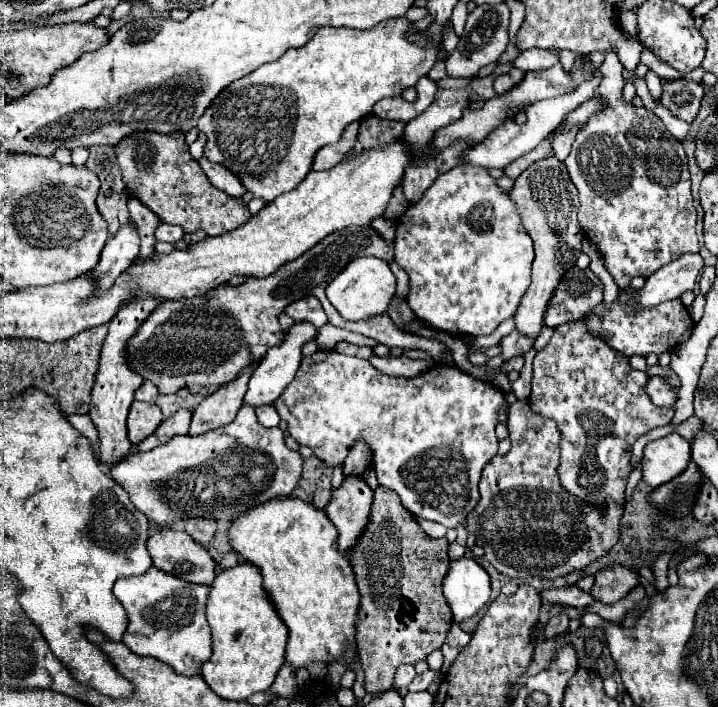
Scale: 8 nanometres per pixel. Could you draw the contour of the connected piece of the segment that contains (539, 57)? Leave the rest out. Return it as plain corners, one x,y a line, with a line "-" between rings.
531,48
531,50
521,52
521,56
517,60
513,60
515,68
525,70
525,72
533,72
537,68
551,68
557,62
559,62
559,54
555,48
551,48
551,50

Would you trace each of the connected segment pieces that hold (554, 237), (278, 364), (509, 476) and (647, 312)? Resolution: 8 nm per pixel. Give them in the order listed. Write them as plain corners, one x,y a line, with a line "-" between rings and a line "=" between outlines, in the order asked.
543,158
531,164
511,188
509,196
515,200
519,214
523,218
523,226
527,228
533,244
535,244
535,260
533,260
533,274
531,284
521,298
517,314
513,316
515,326
521,334
537,338
543,328
543,316
547,310
547,302
559,284
565,270
569,270
577,256
581,254
581,226
577,222
577,188
573,186
565,164
555,158
=
295,322
289,330
285,330
285,340
279,344
279,346
273,346
265,358
259,362
257,370
253,372
251,380
249,380
249,390
245,394
245,404
251,404
251,406
265,406
265,404
273,404
281,394
283,390
287,388
287,384
295,378
295,372
301,364
301,350
303,346
309,342
309,340
315,340
317,338
317,328
309,322
=
517,400
511,406
507,428
511,434
511,450
507,456
495,456
483,468
483,476
479,482
481,500
477,508
467,516
467,532
475,534
477,546
485,550
485,558
511,580
553,580
559,576
567,576
573,570
587,568
619,542
619,522
623,516
623,506
609,500
605,508
593,508
593,504
585,504
585,500
575,502
575,496
561,488
557,476
561,432
557,424
553,424
553,420
545,420
543,416
533,414
525,400
=
615,298
613,304
597,304
597,308
593,308
593,312
589,312
583,320
589,332
605,340
615,352
623,356
645,356
649,352
661,354
665,350
673,350
693,332
693,320
681,300
669,300
655,308
641,308
637,304
623,304
619,298

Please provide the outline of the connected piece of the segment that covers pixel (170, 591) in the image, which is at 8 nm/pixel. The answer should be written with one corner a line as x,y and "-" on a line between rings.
151,566
141,576
119,578
113,586
123,604
129,624
121,642
137,656
153,656
171,666
177,674
201,674
201,664
211,656
211,630
205,618
205,604
211,586
189,584

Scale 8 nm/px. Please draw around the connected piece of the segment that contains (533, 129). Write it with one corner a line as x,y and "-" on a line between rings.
597,68
597,76
593,76
593,80
587,80
585,84
581,84
581,88
577,88
577,92
567,92
565,96
557,96
553,100
539,100
537,104
531,104
527,108
527,122
525,124
515,124
515,120
505,120
505,124
501,124
501,128
495,128
481,144
475,144
473,148
469,148
463,154
465,164
477,164
483,168
505,168
507,164
511,164
519,156
533,150
541,140
551,136
553,130
561,124
561,120
565,120
565,116
569,112
573,112
579,104
591,100
595,96
599,84
601,84
601,70

